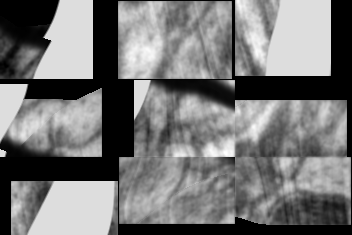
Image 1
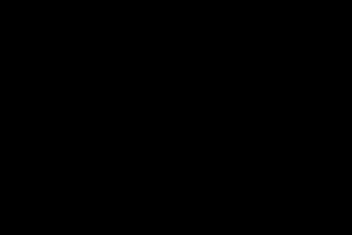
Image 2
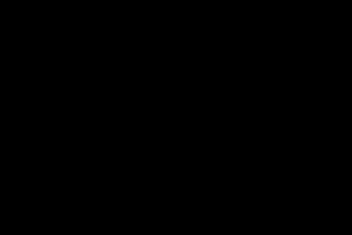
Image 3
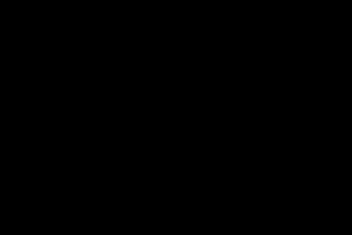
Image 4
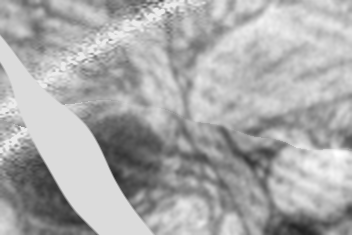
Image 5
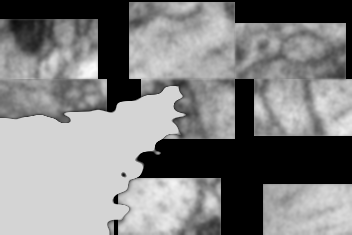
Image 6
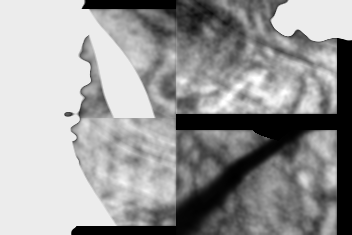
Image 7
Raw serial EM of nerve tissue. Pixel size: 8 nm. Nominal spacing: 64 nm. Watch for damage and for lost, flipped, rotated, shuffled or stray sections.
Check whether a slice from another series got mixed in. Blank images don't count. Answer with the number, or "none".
none

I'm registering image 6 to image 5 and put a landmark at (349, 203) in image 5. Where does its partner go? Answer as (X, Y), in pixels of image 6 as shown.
(187, 229)

